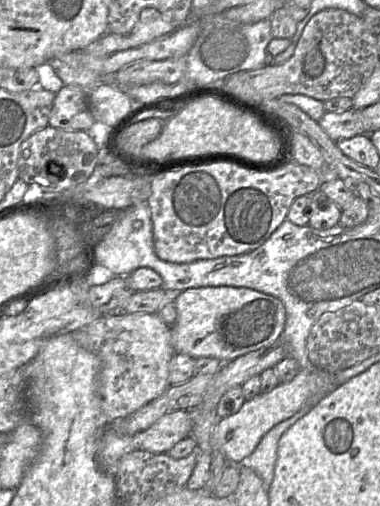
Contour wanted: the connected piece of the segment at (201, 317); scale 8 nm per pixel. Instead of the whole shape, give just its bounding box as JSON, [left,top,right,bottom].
[172,287,286,363]

